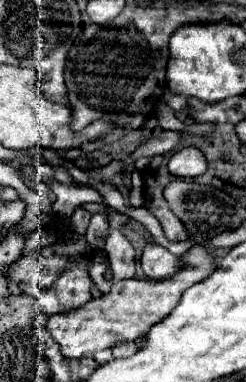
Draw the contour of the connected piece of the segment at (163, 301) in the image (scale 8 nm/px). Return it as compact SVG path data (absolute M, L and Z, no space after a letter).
M192 247L186 255L186 265L182 271L178 271L174 277L166 281L114 281L110 291L100 295L98 299L90 299L82 307L52 315L46 321L34 321L38 329L48 329L54 341L60 345L60 353L68 359L74 357L90 357L96 351L114 347L122 341L140 341L152 325L156 325L160 319L164 319L172 309L178 305L184 289L188 289L192 283L198 283L200 279L206 279L214 269L214 259L208 257L208 249Z

